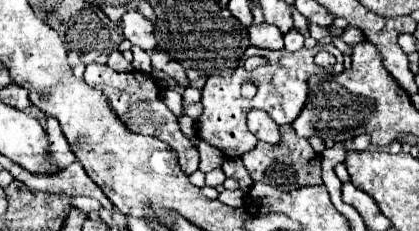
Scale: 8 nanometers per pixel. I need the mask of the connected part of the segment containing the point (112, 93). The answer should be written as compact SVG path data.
M90 63L86 65L84 71L84 81L90 87L100 89L106 97L108 103L112 107L112 111L118 115L118 119L132 129L134 133L142 133L142 135L152 135L158 137L160 141L164 141L166 145L170 145L180 161L180 167L186 175L194 173L198 169L198 149L190 143L190 139L180 131L178 119L176 115L162 103L160 99L160 87L156 85L152 75L140 73L140 71L128 71L128 73L118 73L114 69L110 69L108 65L102 63Z

